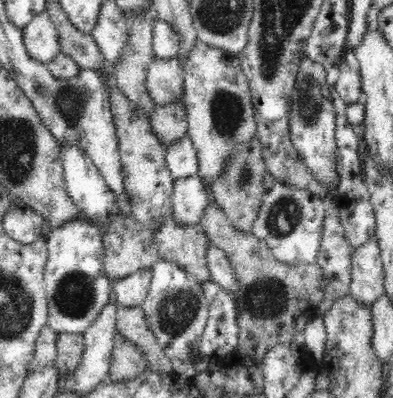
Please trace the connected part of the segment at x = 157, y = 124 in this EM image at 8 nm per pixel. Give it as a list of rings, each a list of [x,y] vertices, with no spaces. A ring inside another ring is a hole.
[[[183,96],[175,101],[155,105],[154,114],[149,116],[152,131],[167,148],[179,138],[187,135],[187,111]]]

